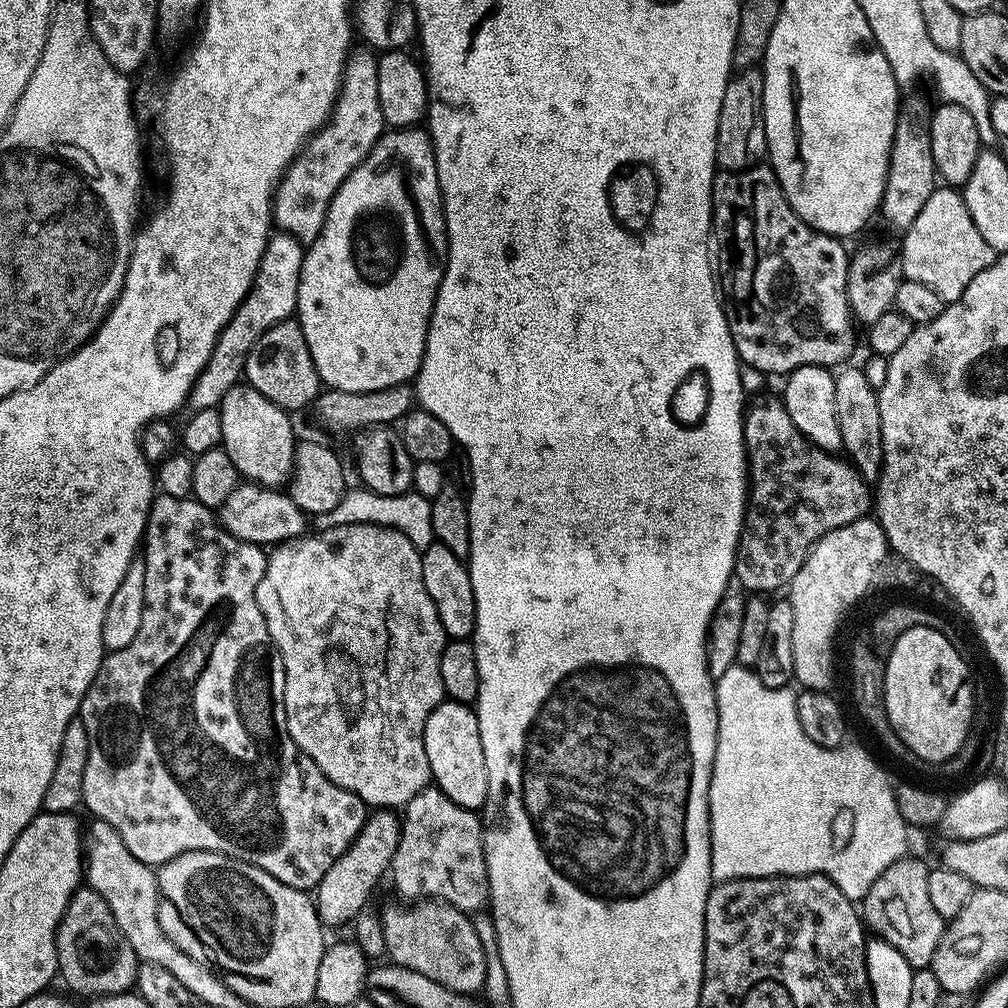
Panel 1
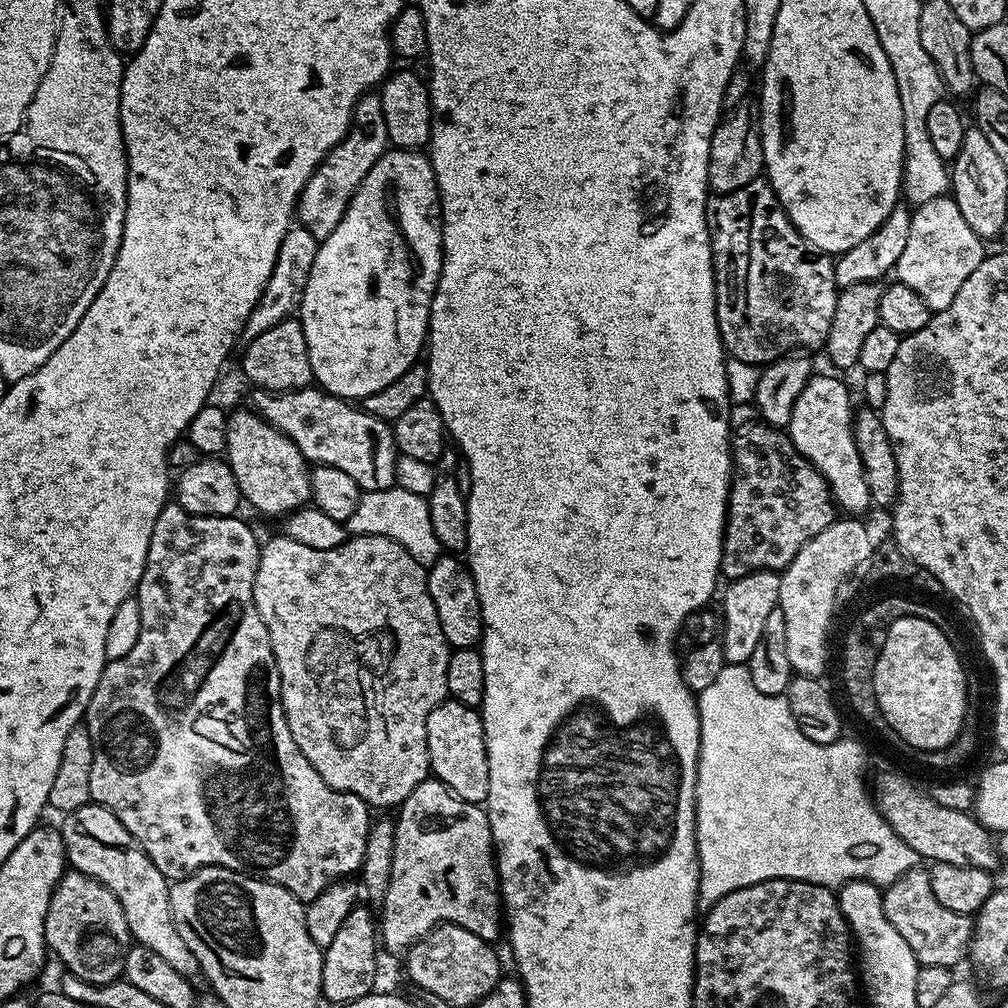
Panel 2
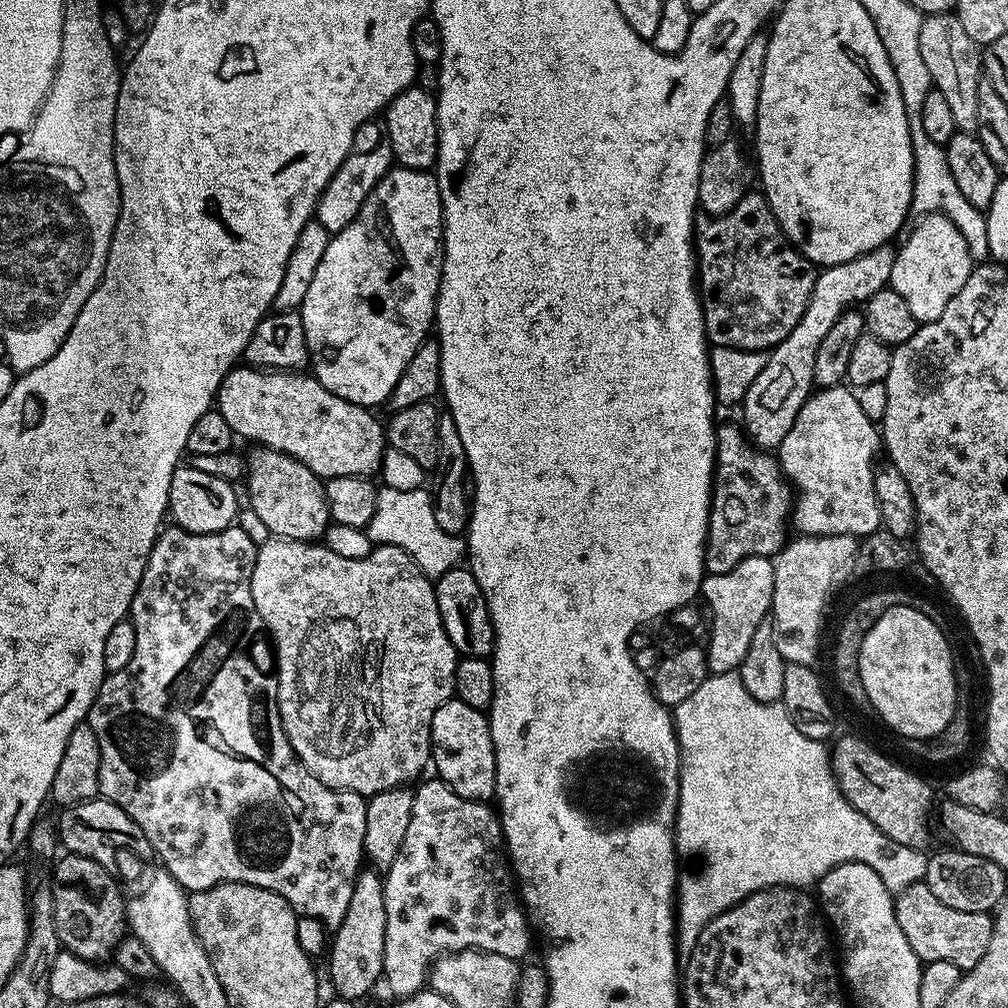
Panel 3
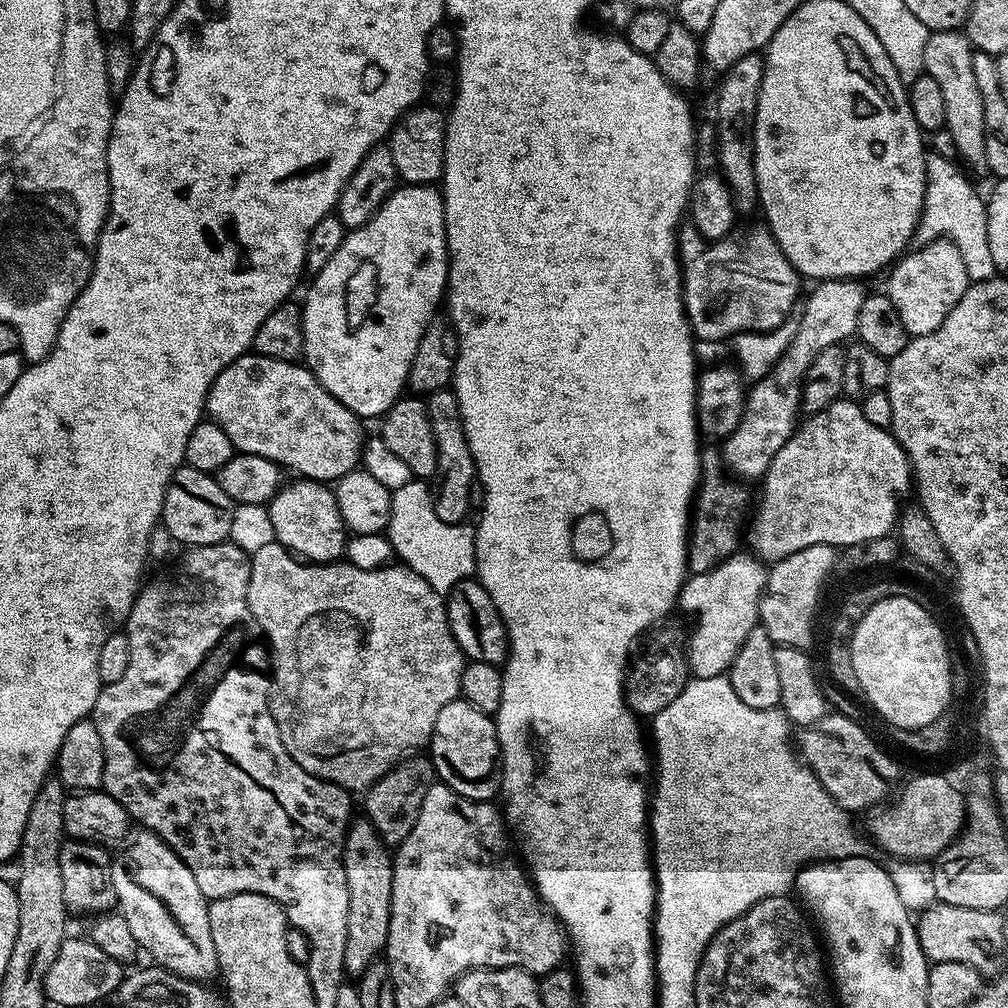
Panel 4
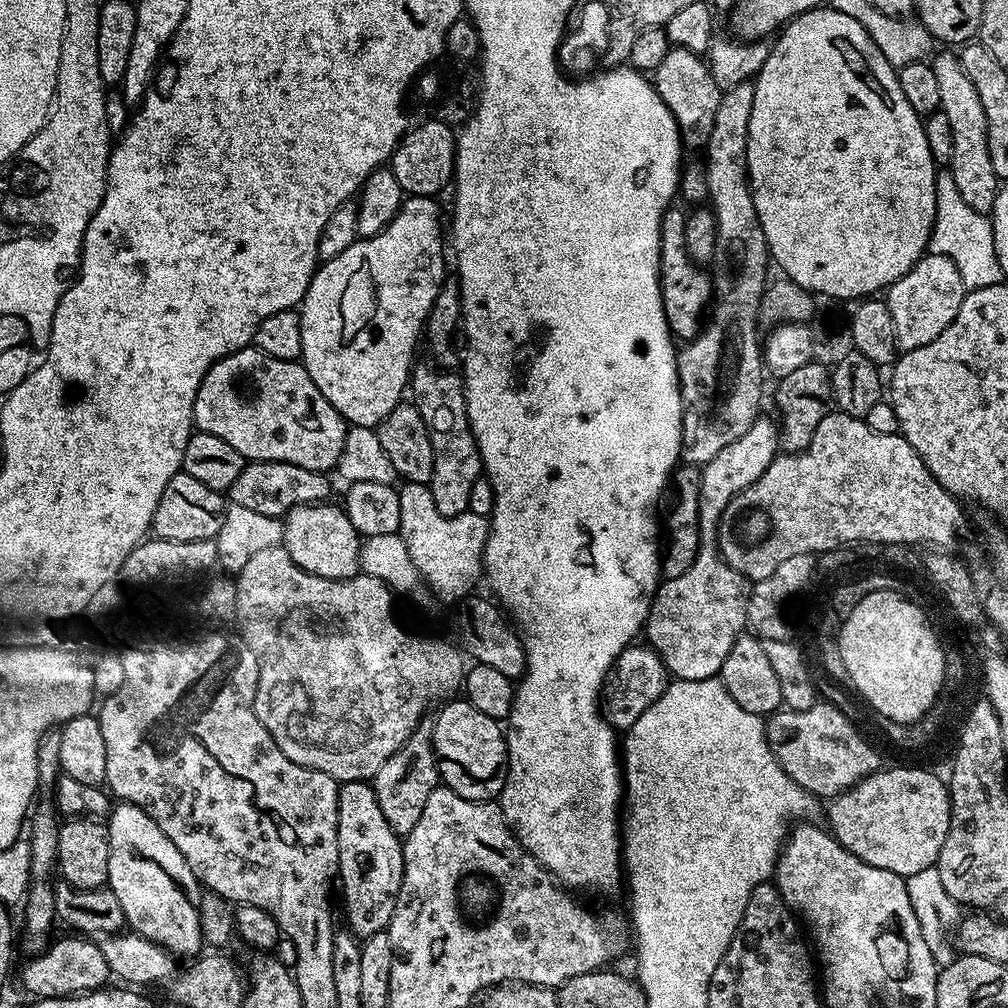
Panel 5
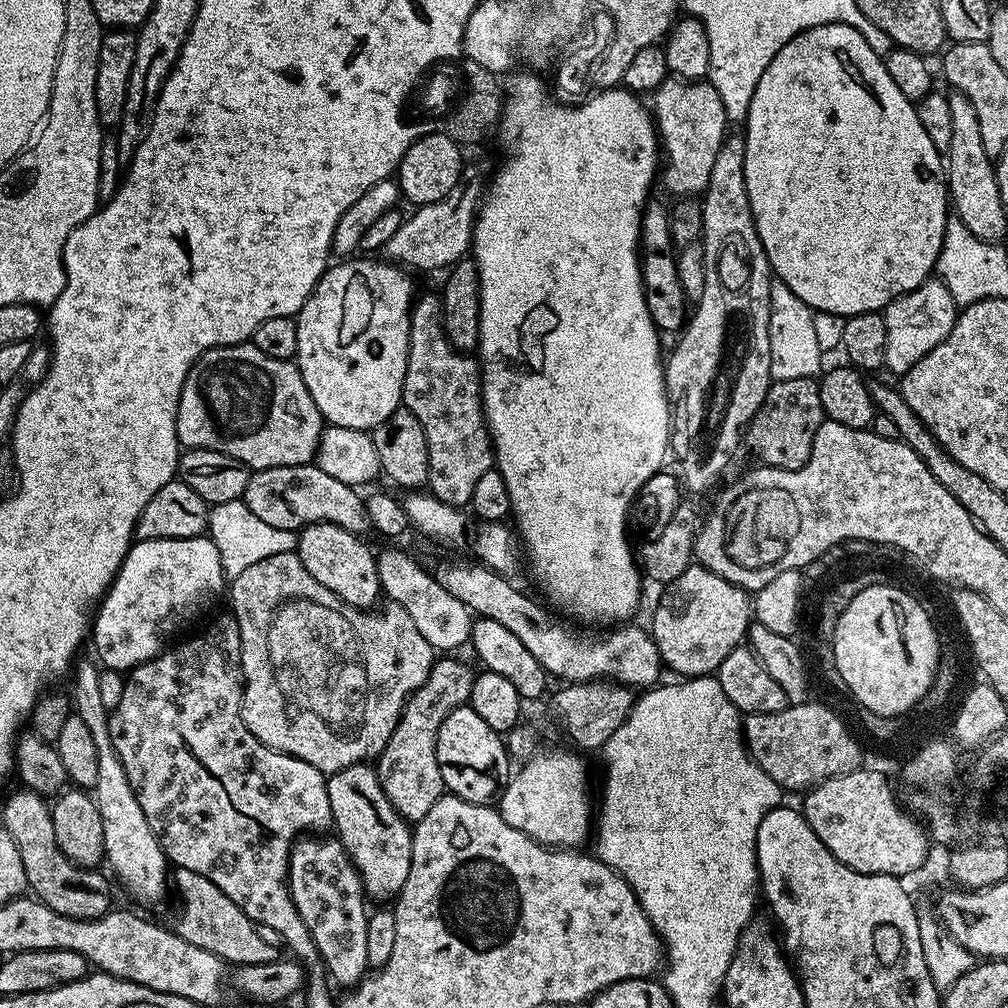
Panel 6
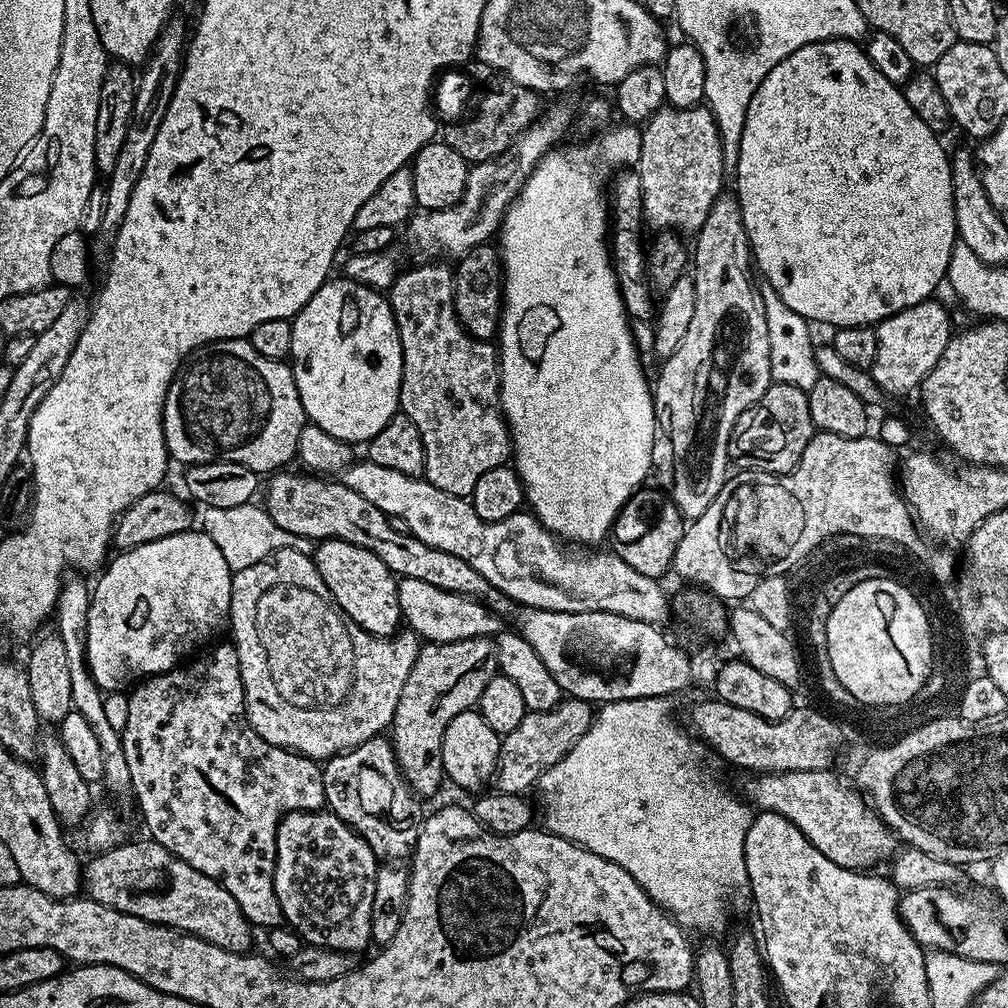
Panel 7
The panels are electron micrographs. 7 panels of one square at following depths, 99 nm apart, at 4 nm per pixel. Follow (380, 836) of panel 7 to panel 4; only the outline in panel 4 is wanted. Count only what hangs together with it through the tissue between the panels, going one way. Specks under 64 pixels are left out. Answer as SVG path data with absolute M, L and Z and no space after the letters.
M367 818L353 819L344 843L346 886L350 890L350 918L346 918L346 954L344 970L358 978L385 949L390 930L390 902L394 886L393 853Z

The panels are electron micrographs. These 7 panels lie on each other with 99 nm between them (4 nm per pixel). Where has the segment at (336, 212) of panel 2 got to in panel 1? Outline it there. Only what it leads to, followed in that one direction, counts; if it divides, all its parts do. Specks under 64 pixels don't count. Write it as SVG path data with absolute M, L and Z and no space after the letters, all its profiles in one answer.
M364 46L357 47L349 55L332 115L317 132L312 133L276 187L272 198L275 227L298 238L300 244L312 244L318 234L322 234L334 194L338 194L342 182L346 182L349 174L364 161L386 131L382 106L378 102L377 59L377 53Z

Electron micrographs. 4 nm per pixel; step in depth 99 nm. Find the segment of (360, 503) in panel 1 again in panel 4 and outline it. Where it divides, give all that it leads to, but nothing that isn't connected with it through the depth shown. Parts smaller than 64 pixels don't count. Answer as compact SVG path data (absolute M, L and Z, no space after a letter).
M413 478L408 485L393 491L391 497L386 535L399 563L426 578L432 589L441 594L447 594L458 582L475 577L476 529L471 523L442 522L434 514L432 489L420 478Z

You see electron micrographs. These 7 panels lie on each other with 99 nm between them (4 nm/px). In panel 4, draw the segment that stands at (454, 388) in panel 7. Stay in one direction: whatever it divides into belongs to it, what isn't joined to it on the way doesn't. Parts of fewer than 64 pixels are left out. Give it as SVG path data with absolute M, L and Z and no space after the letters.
M441 390L427 393L426 403L430 426L434 430L438 462L436 475L431 477L432 505L434 514L442 518L442 522L462 524L469 519L468 512L472 508L470 502L470 484L478 479L474 454L470 454L468 439L464 437L464 423L460 417L460 403L455 391Z

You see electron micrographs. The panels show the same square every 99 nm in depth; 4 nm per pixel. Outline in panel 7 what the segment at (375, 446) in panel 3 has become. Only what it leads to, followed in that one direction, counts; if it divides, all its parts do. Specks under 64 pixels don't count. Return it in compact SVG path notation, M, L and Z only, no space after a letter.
M251 339L215 340L184 361L168 387L164 403L164 437L168 455L180 466L206 462L238 462L258 474L275 473L297 459L299 435L306 423L302 398L285 361L262 358Z

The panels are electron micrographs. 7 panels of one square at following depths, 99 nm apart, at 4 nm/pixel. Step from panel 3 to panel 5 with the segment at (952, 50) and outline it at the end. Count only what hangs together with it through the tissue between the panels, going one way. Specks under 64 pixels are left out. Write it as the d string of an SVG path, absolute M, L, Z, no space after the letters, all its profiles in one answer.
M944 50L937 60L931 61L931 65L942 97L940 111L950 118L951 137L954 138L954 158L950 165L954 183L958 185L966 206L974 206L974 210L985 214L991 213L1002 181L994 174L994 165L990 163L986 110L982 110L978 90L974 90L974 82L966 78L966 70L962 70L959 55L955 51Z

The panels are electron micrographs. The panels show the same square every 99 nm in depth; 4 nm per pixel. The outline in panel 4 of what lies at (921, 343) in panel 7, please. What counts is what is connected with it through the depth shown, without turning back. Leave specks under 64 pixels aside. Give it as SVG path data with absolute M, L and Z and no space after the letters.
M936 240L912 251L901 255L891 265L887 273L889 276L886 288L886 294L890 302L894 302L894 310L898 310L898 318L902 318L902 326L909 337L938 330L938 326L946 322L946 314L954 310L958 298L966 294L970 283L966 274L966 262L962 262L958 246L954 246L949 240Z

